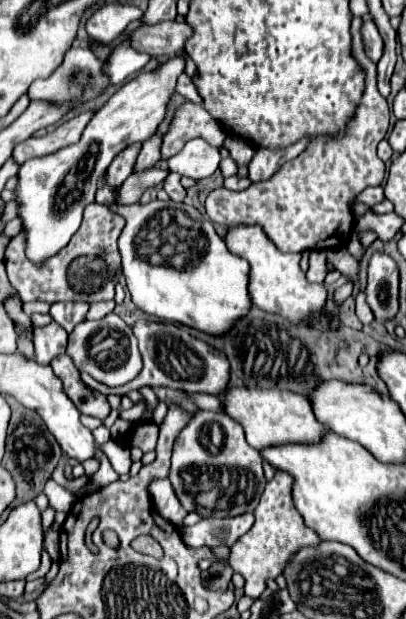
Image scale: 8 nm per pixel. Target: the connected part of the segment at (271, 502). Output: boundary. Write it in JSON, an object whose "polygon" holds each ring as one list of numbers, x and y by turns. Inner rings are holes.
{"polygon":[[275,472,275,478,267,484,259,506,255,508,255,524,247,534,243,534,233,546,229,556,229,566,245,578,245,596,259,598,265,590,265,580,277,578,287,560,303,546,317,546,319,536,303,524,301,514,295,510,291,500,293,478,285,472]]}

